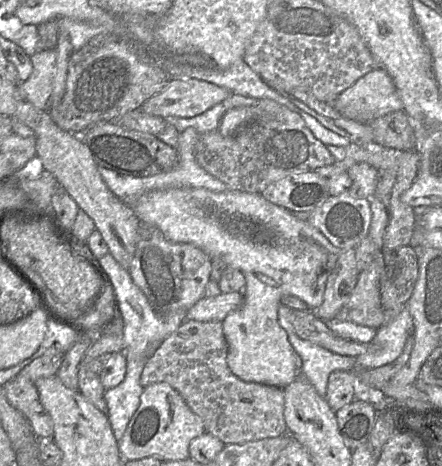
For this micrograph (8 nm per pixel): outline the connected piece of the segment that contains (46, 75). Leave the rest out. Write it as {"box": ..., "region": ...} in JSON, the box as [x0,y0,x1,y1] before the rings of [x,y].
{"box":[16,49,56,109],"region":[[[46,49],[32,55],[32,72],[29,78],[16,84],[23,99],[38,109],[46,109],[52,92],[56,67],[56,49]]]}

